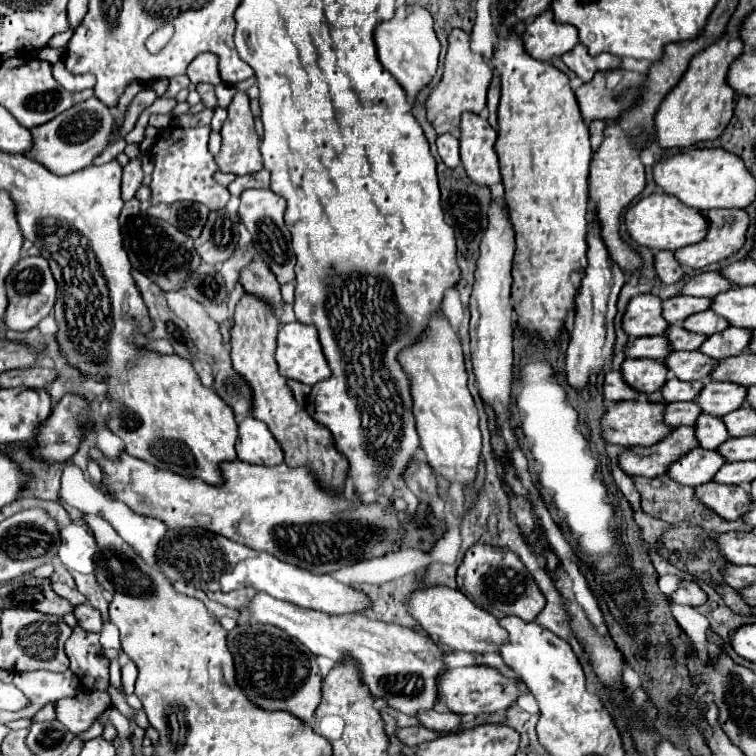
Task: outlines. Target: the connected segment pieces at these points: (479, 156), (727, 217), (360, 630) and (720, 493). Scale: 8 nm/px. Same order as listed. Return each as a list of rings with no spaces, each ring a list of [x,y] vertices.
[[[462,114],[460,156],[468,178],[476,184],[494,186],[500,182],[500,166],[494,152],[496,136],[496,130],[480,114]]]
[[[740,208],[728,210],[708,210],[708,232],[706,238],[694,246],[684,246],[674,252],[674,258],[680,266],[688,270],[700,270],[710,262],[720,262],[740,250],[744,244],[744,234],[748,228],[748,214]]]
[[[256,592],[252,602],[246,608],[240,608],[240,612],[248,612],[248,620],[278,626],[288,636],[306,644],[316,656],[326,656],[334,662],[344,662],[346,658],[354,660],[370,696],[384,700],[398,712],[416,716],[420,710],[432,710],[438,702],[438,678],[446,670],[444,650],[438,648],[430,636],[420,634],[414,628],[370,620],[364,614],[328,616],[324,612],[292,606],[290,602],[280,602],[264,592]]]
[[[706,482],[694,488],[698,502],[710,506],[724,520],[738,520],[750,510],[750,494],[742,486]]]

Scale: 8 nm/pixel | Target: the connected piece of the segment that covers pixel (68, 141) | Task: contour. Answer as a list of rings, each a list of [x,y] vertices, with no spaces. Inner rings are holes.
[[[94,96],[72,106],[64,114],[56,116],[52,122],[46,122],[42,126],[34,126],[32,132],[32,150],[28,150],[28,158],[34,162],[40,162],[44,168],[48,168],[56,176],[72,174],[76,170],[82,170],[92,164],[92,160],[104,150],[108,144],[108,136],[114,126],[114,116],[108,106],[104,106]]]

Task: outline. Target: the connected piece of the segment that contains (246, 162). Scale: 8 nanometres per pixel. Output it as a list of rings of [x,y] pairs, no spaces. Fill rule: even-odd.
[[[238,92],[232,98],[232,102],[228,106],[228,118],[222,124],[220,134],[222,134],[222,150],[216,156],[216,162],[222,172],[234,172],[234,174],[242,176],[242,174],[252,174],[252,172],[262,170],[262,154],[258,148],[260,138],[254,130],[254,116],[250,112],[250,102],[248,102],[246,92]]]

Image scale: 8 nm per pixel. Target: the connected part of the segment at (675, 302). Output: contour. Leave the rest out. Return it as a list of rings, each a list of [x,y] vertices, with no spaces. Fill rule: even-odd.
[[[674,296],[662,302],[662,316],[668,324],[682,322],[688,316],[708,310],[710,298],[694,298],[694,296]]]

